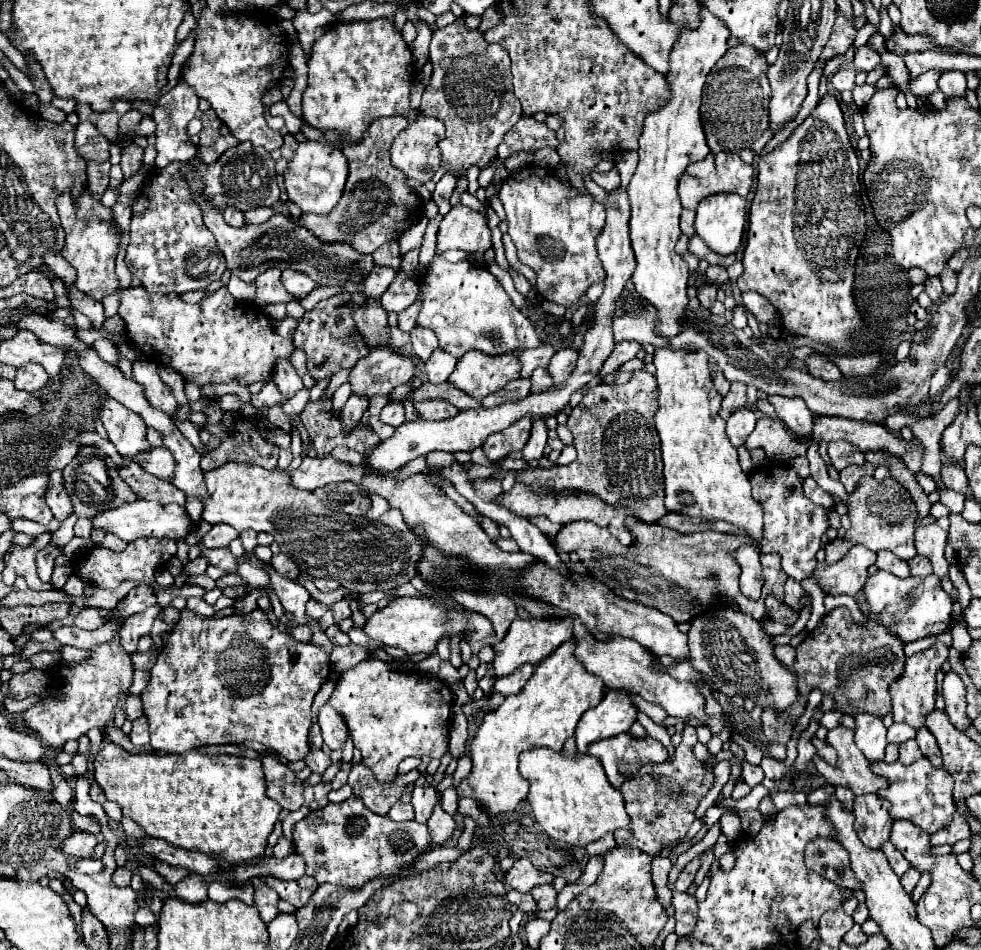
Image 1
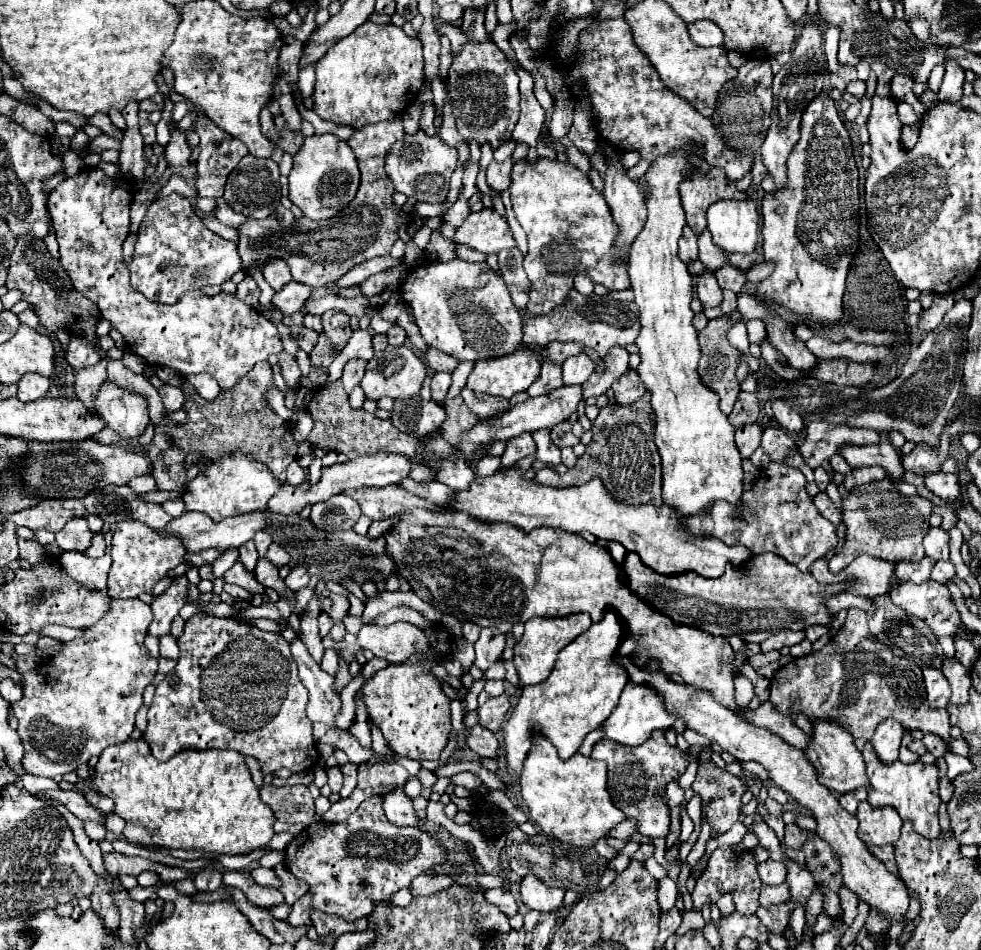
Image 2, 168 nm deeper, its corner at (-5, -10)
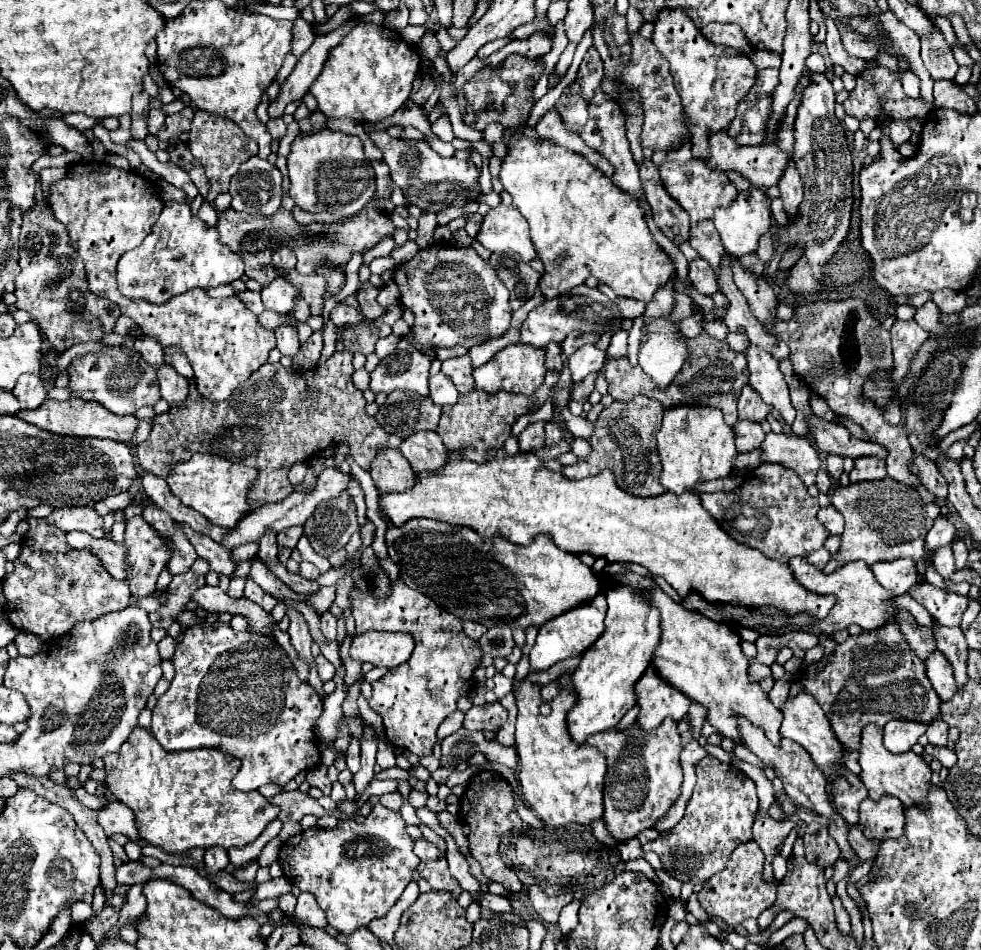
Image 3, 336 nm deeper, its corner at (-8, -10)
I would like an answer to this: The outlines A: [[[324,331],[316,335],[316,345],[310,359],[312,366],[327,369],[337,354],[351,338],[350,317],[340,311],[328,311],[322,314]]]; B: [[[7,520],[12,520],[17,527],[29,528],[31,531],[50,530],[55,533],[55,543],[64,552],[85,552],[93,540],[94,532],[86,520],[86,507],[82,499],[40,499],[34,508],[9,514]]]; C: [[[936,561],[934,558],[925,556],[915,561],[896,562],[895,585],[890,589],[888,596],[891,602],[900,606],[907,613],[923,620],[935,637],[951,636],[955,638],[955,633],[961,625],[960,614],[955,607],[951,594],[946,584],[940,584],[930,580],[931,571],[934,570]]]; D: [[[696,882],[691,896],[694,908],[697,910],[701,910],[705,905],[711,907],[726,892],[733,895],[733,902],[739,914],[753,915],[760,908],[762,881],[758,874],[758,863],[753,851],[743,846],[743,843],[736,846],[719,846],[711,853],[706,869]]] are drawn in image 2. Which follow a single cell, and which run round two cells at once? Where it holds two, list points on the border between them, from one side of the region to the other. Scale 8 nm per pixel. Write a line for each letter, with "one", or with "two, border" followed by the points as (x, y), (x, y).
A: one
B: two, border (85, 516), (74, 517), (55, 533)
C: two, border (929, 580), (920, 583), (912, 581), (896, 582)
D: one

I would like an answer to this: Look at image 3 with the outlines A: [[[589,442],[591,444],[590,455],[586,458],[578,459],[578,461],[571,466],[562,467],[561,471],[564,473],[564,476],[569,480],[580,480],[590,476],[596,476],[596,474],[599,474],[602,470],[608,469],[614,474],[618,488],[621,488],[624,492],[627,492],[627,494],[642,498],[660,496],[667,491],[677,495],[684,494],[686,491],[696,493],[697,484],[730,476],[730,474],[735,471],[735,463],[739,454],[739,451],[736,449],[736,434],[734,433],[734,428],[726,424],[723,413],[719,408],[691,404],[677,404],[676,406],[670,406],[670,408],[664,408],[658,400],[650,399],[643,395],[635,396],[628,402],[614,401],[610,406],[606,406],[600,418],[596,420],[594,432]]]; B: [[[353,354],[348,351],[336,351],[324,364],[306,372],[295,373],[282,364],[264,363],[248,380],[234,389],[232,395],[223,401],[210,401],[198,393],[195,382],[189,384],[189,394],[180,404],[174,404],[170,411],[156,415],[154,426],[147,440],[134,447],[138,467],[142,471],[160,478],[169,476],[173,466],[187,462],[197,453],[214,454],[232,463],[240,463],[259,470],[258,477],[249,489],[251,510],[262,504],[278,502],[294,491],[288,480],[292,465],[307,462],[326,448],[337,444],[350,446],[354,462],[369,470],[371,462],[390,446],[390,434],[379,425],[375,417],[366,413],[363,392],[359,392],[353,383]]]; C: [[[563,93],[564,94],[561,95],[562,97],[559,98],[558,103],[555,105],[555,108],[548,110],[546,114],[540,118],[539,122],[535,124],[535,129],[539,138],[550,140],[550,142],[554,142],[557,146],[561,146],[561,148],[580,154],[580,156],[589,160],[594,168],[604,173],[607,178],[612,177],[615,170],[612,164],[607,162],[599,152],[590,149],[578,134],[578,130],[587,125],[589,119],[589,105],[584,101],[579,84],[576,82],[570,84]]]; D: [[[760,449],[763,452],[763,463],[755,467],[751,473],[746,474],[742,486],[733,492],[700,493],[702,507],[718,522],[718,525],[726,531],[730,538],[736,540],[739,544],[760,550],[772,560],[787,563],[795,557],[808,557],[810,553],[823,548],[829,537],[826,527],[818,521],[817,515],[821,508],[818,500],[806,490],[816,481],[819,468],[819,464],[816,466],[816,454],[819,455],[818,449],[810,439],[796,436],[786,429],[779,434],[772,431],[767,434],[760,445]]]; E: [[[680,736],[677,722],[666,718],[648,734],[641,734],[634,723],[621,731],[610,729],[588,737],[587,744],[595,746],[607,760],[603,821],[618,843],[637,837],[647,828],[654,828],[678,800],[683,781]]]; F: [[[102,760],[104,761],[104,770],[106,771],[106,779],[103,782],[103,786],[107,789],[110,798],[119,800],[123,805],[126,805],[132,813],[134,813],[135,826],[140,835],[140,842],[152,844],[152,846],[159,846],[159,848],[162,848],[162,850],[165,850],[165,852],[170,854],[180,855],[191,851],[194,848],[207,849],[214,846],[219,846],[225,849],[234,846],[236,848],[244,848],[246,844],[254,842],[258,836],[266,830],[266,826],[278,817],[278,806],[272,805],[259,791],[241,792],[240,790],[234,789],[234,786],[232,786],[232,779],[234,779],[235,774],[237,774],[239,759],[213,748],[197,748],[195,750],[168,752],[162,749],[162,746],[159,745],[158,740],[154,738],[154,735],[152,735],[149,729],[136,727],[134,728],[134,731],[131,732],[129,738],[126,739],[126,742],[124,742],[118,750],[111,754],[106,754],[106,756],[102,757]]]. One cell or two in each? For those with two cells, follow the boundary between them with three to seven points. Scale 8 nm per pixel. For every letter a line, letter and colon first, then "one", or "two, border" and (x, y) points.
A: two, border (665, 408), (661, 425), (655, 438), (657, 454), (661, 463), (659, 482), (667, 490)
B: one
C: two, border (555, 108), (566, 128), (570, 132), (577, 134)
D: two, border (763, 463), (766, 461), (777, 462), (789, 467), (806, 487)
E: one
F: one

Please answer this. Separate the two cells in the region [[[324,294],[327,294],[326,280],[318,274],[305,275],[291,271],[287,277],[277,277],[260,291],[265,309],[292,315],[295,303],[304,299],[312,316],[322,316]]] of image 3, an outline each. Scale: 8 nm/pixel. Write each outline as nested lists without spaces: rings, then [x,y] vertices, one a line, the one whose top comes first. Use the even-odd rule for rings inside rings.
[[[299,271],[287,274],[287,281],[299,289],[301,299],[309,305],[312,316],[322,316],[324,310],[324,294],[327,294],[326,280],[318,274],[305,275]]]
[[[277,277],[260,291],[261,300],[265,309],[279,312],[279,314],[292,315],[295,303],[301,300],[301,293],[287,277]]]

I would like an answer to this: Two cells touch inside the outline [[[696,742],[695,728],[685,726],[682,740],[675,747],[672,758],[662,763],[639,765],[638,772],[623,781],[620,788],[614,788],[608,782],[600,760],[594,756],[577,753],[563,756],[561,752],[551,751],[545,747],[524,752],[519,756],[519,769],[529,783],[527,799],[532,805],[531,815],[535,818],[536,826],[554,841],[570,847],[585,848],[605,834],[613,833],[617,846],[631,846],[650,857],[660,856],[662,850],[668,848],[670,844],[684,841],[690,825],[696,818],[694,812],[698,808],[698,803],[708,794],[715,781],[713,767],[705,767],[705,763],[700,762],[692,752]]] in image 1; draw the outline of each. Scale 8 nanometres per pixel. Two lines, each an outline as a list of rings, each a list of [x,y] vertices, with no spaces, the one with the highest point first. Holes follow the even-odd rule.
[[[685,726],[682,740],[675,747],[672,758],[662,763],[641,764],[634,776],[623,781],[619,790],[630,816],[630,824],[613,833],[617,846],[631,846],[655,857],[660,856],[662,850],[670,844],[684,841],[696,818],[694,812],[698,803],[708,794],[715,781],[713,767],[705,767],[705,763],[700,762],[692,752],[696,742],[695,728]]]
[[[541,747],[519,756],[520,773],[529,783],[527,799],[532,805],[536,826],[554,841],[570,847],[585,848],[605,834],[616,833],[630,824],[624,798],[619,788],[614,788],[600,760],[594,756],[563,756],[561,752]]]

